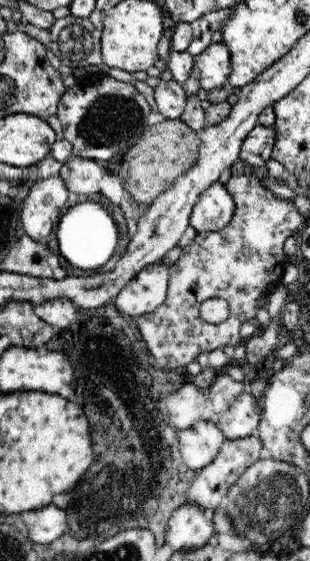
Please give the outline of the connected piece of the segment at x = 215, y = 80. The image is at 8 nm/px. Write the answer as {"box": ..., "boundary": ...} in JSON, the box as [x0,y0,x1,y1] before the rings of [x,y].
{"box":[195,42,231,90],"boundary":[[[213,42],[195,59],[200,74],[200,85],[205,90],[221,88],[227,82],[231,74],[231,53],[225,43]]]}

